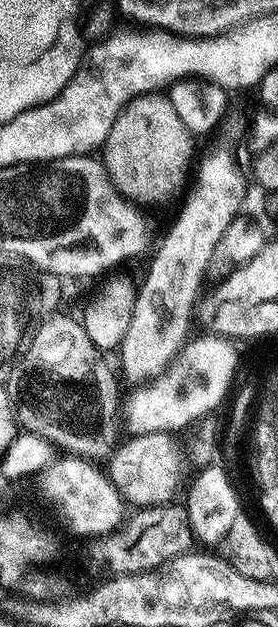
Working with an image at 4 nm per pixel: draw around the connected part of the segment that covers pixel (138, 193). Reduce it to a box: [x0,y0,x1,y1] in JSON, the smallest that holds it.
[102,93,193,203]

